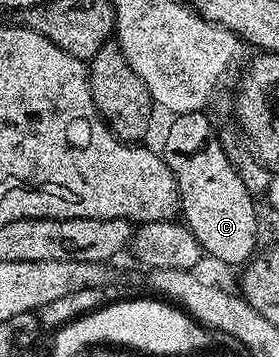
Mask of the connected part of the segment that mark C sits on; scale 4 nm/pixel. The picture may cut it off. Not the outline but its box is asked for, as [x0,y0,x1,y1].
[162,112,256,262]

